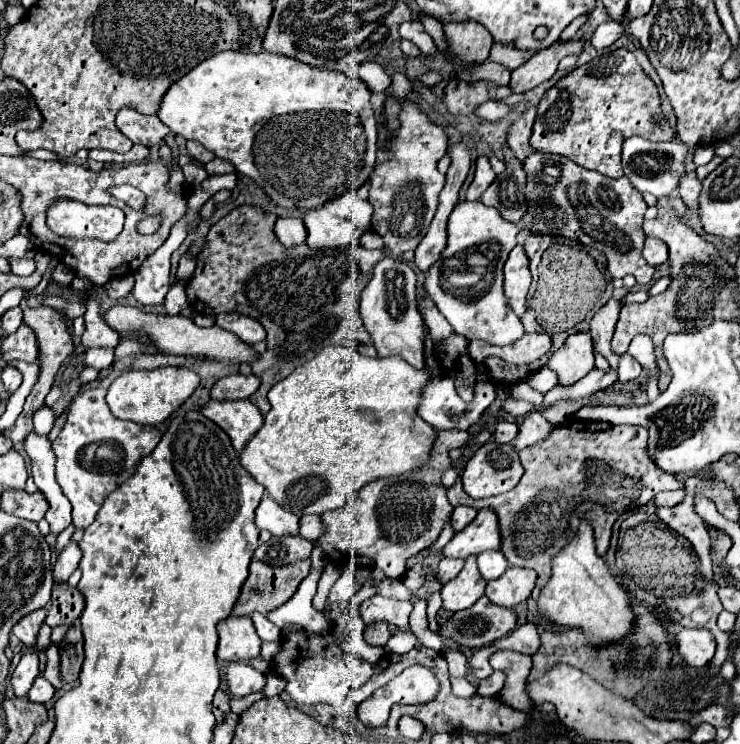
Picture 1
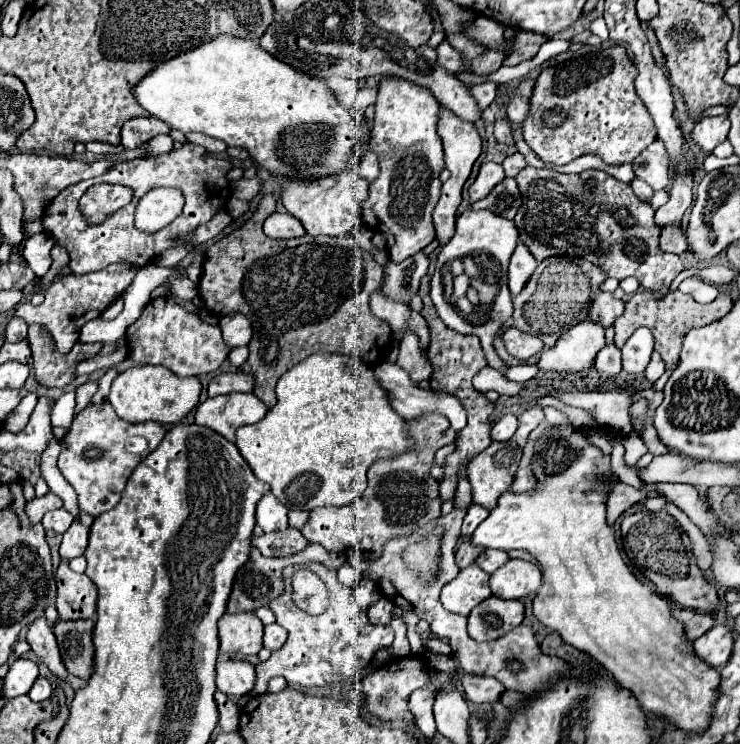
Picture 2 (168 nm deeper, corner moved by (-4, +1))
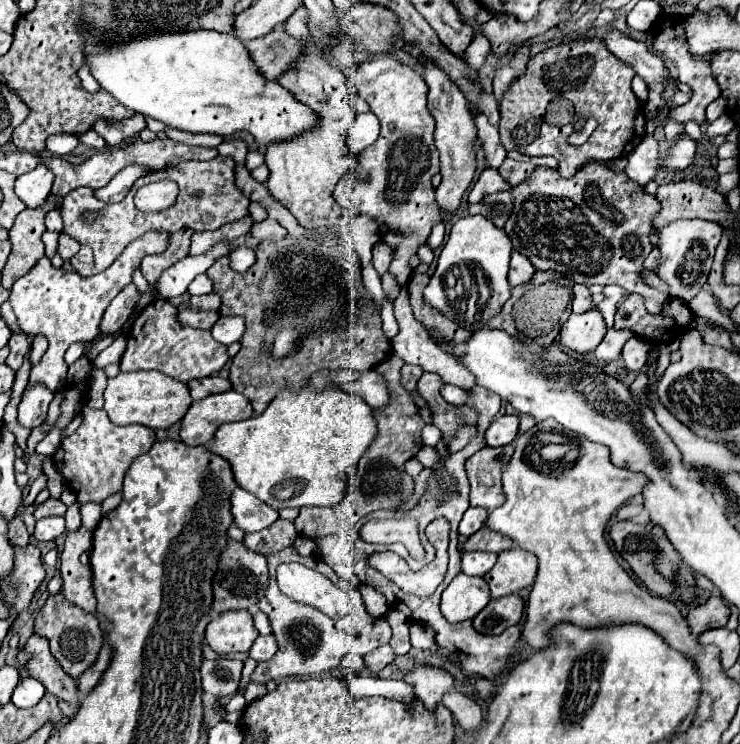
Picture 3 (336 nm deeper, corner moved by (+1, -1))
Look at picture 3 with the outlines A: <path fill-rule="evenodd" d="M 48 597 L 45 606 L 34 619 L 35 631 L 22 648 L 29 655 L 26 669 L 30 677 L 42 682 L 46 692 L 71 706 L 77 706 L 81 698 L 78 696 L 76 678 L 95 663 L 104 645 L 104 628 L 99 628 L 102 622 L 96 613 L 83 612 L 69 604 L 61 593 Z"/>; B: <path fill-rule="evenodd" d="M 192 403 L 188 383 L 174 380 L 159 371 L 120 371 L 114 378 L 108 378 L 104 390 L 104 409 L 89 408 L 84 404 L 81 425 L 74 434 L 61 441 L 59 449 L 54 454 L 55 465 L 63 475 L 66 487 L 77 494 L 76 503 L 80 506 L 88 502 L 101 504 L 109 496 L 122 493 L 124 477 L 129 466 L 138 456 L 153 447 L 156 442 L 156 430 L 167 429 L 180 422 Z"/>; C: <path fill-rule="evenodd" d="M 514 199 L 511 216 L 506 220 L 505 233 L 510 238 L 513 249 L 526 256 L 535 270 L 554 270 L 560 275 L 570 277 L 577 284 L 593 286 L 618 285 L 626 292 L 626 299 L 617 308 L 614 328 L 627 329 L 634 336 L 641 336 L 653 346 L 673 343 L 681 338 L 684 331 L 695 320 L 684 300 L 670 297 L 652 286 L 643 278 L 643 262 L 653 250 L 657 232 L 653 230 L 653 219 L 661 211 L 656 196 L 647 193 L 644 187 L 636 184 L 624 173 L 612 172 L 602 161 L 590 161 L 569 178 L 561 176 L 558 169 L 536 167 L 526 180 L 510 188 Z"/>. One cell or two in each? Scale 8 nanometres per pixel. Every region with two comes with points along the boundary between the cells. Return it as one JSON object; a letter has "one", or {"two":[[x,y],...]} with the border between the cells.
{"A":{"two":[[34,632],[40,634],[48,642],[53,658],[67,674],[75,679]]},"B":{"two":[[104,408],[108,417],[117,425],[139,423],[155,430]]},"C":{"two":[[627,294],[636,292],[643,299],[644,307],[651,313],[656,313],[670,297]]}}

